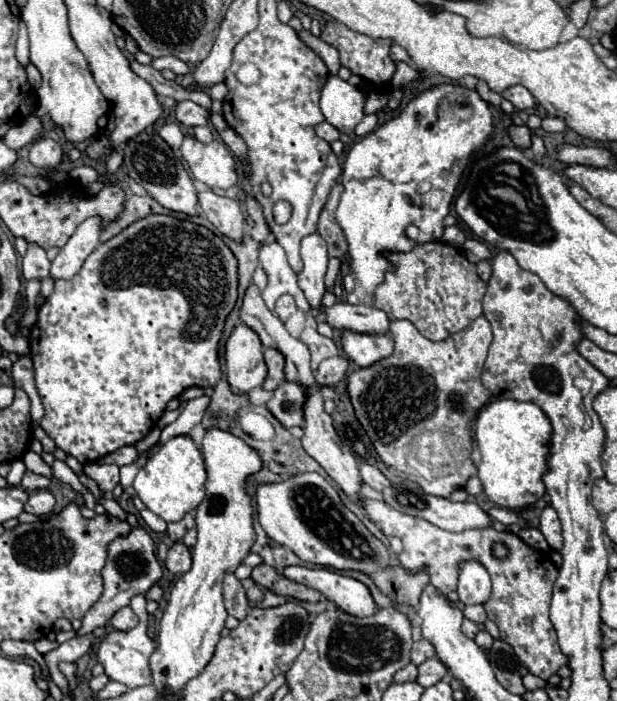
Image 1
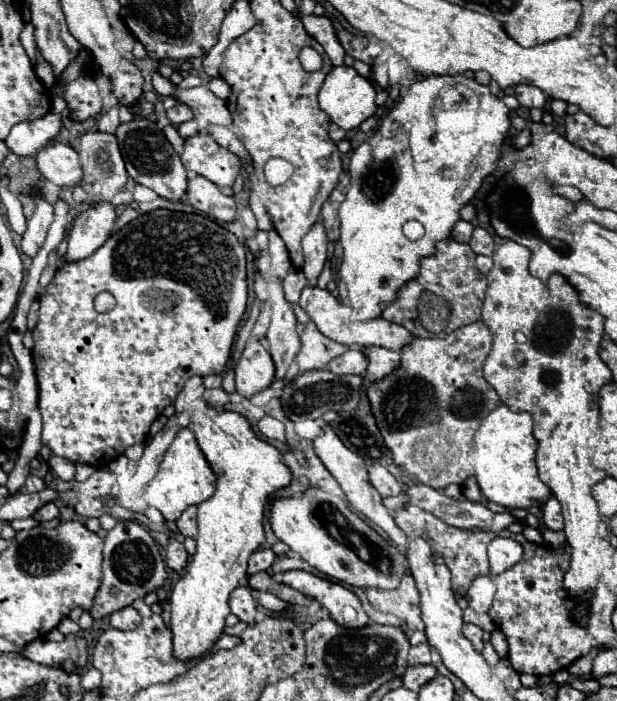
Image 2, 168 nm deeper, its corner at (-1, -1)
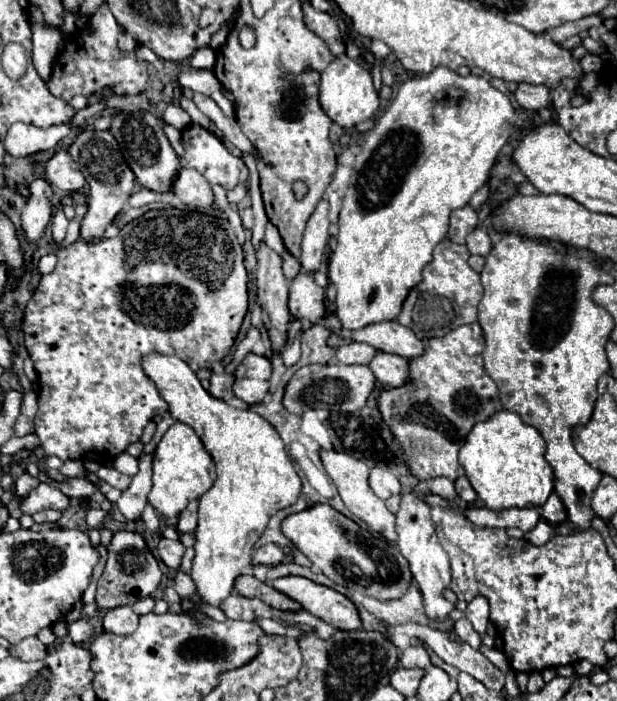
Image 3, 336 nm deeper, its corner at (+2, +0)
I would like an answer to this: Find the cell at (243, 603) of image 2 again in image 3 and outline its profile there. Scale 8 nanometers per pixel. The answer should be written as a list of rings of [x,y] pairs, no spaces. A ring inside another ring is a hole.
[[[231,594],[229,598],[225,598],[219,608],[225,612],[227,618],[231,620],[255,620],[255,614],[249,606],[249,600],[239,596],[239,594]]]

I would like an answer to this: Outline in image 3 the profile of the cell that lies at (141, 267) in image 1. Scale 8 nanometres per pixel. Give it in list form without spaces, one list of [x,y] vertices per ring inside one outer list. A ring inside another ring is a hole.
[[[163,208],[163,210],[149,210],[137,220],[129,222],[119,236],[115,238],[103,238],[97,242],[85,242],[77,240],[71,246],[59,248],[57,250],[57,266],[53,272],[45,274],[33,292],[33,298],[29,300],[21,330],[23,330],[23,344],[35,364],[35,370],[39,374],[39,410],[35,416],[35,434],[41,440],[41,448],[47,456],[59,456],[61,460],[95,460],[95,462],[107,462],[113,460],[117,454],[125,452],[125,448],[133,442],[139,440],[143,428],[147,422],[157,416],[167,412],[165,400],[159,396],[155,384],[145,376],[141,364],[141,358],[151,352],[161,352],[161,354],[173,354],[179,356],[183,362],[191,366],[193,372],[199,368],[209,368],[209,362],[223,360],[231,346],[235,344],[237,332],[243,324],[243,318],[247,314],[247,270],[243,266],[243,250],[237,242],[235,232],[231,230],[231,224],[225,218],[213,216],[211,212],[205,210],[177,210],[177,208]]]

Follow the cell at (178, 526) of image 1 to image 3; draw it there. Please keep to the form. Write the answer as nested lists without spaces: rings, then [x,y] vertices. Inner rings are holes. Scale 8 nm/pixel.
[[[191,500],[189,506],[181,512],[177,528],[179,532],[193,532],[197,528],[197,500]]]

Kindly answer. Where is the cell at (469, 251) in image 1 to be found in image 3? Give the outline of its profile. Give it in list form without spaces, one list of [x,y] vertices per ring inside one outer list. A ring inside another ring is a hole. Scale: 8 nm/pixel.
[[[473,230],[469,236],[467,236],[467,248],[471,254],[479,254],[479,256],[487,256],[489,250],[491,250],[491,240],[487,236],[487,232],[483,230]]]

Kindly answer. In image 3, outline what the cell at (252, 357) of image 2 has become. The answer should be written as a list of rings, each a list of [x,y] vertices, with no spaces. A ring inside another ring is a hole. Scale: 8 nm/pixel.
[[[247,354],[245,360],[237,366],[233,392],[249,406],[259,404],[263,396],[269,392],[269,378],[271,378],[271,362],[265,356]]]

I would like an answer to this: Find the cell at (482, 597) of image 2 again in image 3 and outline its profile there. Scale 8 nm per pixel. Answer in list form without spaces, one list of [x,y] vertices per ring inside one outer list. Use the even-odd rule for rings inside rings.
[[[477,596],[473,598],[469,604],[467,604],[467,610],[465,610],[465,618],[473,624],[475,632],[477,634],[485,634],[485,628],[487,628],[487,622],[489,622],[489,604],[483,596]]]

